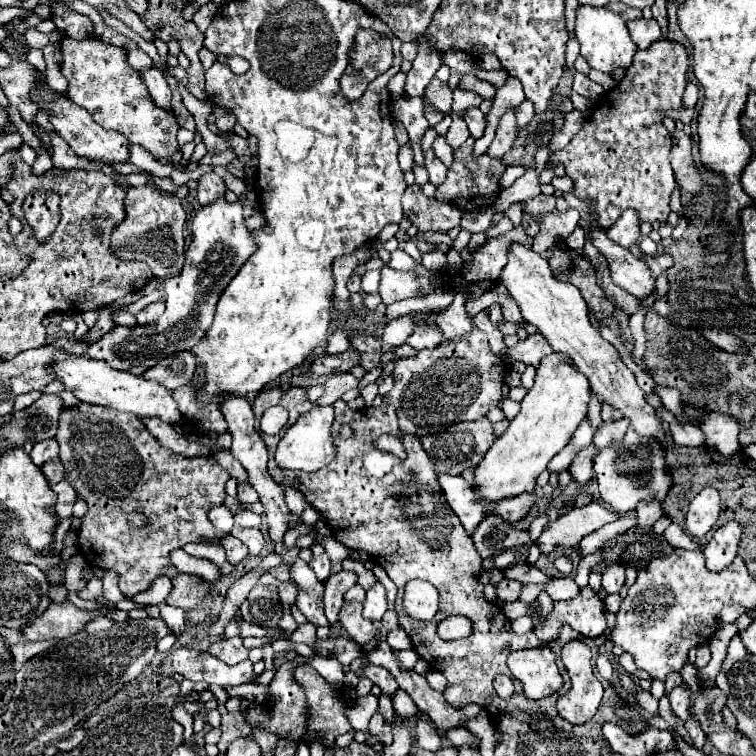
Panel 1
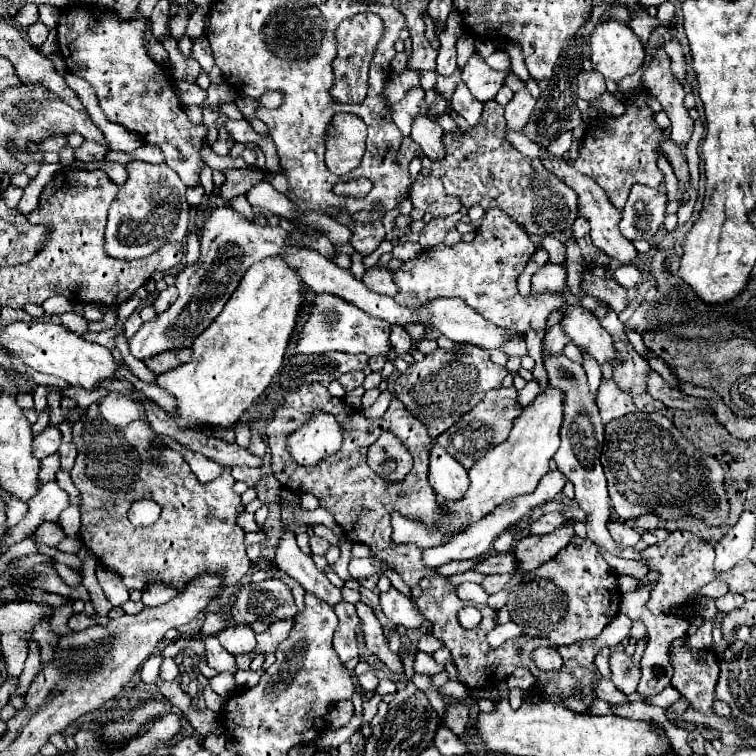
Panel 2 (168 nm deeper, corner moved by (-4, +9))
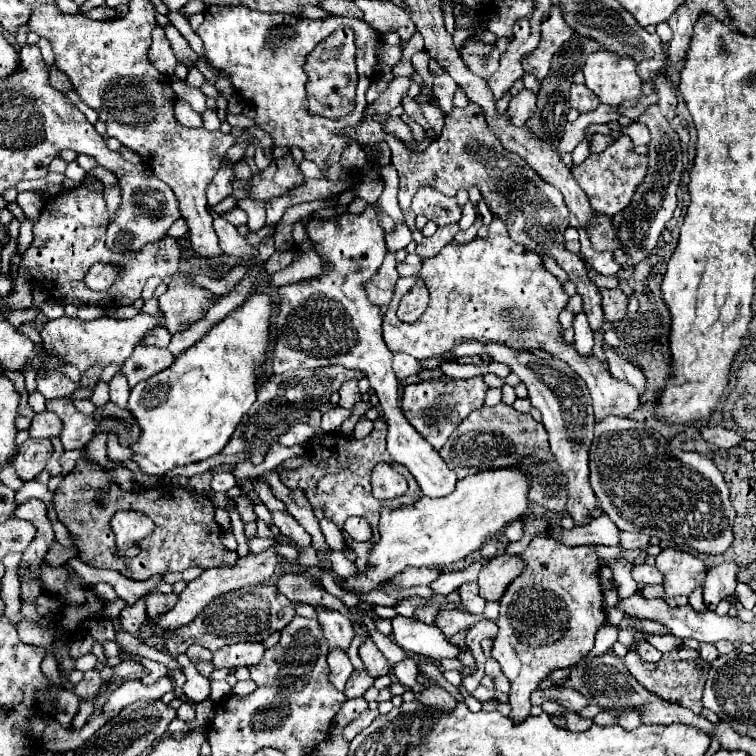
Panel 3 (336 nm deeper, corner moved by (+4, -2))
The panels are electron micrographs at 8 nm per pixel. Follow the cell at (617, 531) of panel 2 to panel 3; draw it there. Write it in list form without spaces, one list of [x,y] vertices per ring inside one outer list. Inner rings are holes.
[[[600,514],[598,518],[594,518],[586,526],[574,526],[570,530],[562,528],[560,524],[554,524],[554,526],[548,528],[548,536],[552,540],[558,540],[558,542],[566,544],[566,546],[618,546],[618,542],[620,542],[618,534],[620,532],[618,532],[616,524],[606,514]]]

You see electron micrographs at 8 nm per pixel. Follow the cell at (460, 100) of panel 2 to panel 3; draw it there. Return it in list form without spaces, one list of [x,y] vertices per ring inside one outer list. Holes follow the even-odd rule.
[[[442,74],[442,76],[434,76],[434,82],[432,82],[432,88],[434,88],[434,96],[438,98],[438,104],[440,104],[440,110],[444,114],[452,112],[454,104],[454,92],[458,90],[456,88],[456,82],[448,76],[448,74]]]

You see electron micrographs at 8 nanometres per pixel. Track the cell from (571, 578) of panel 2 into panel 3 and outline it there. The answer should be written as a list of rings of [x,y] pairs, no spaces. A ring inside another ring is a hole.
[[[542,532],[528,544],[528,548],[522,552],[522,558],[526,560],[524,572],[508,586],[500,598],[500,616],[496,620],[500,632],[492,648],[492,658],[500,664],[504,676],[510,680],[510,718],[514,722],[524,720],[524,716],[530,714],[530,694],[538,688],[540,680],[552,670],[578,664],[580,658],[592,650],[594,636],[600,626],[606,624],[600,564],[590,546],[564,546]]]

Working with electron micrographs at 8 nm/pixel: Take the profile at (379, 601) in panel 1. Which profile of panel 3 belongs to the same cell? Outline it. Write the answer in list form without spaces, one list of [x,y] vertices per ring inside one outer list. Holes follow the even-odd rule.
[[[400,614],[394,616],[392,634],[400,648],[434,662],[458,656],[458,646],[450,644],[438,626],[428,626],[416,618],[406,618]]]

